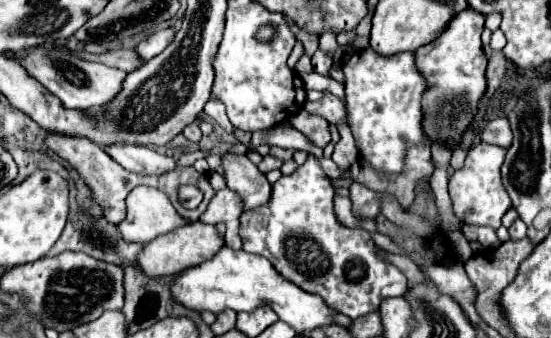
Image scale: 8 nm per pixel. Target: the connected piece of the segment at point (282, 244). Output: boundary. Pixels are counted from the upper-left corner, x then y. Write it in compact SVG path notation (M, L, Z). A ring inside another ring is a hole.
M312 154L294 174L286 176L286 188L288 188L286 200L280 198L280 216L242 216L240 218L240 222L242 222L240 236L244 242L242 250L268 258L272 262L272 266L276 266L276 270L286 280L294 282L296 286L300 286L302 290L306 290L310 294L318 294L332 310L346 314L352 320L360 318L364 314L376 312L384 298L406 294L406 286L408 286L406 276L396 266L392 266L376 256L376 246L368 238L368 232L360 230L360 228L350 230L336 220L334 204L332 204L334 188L332 188L328 176L318 166L318 160Z

